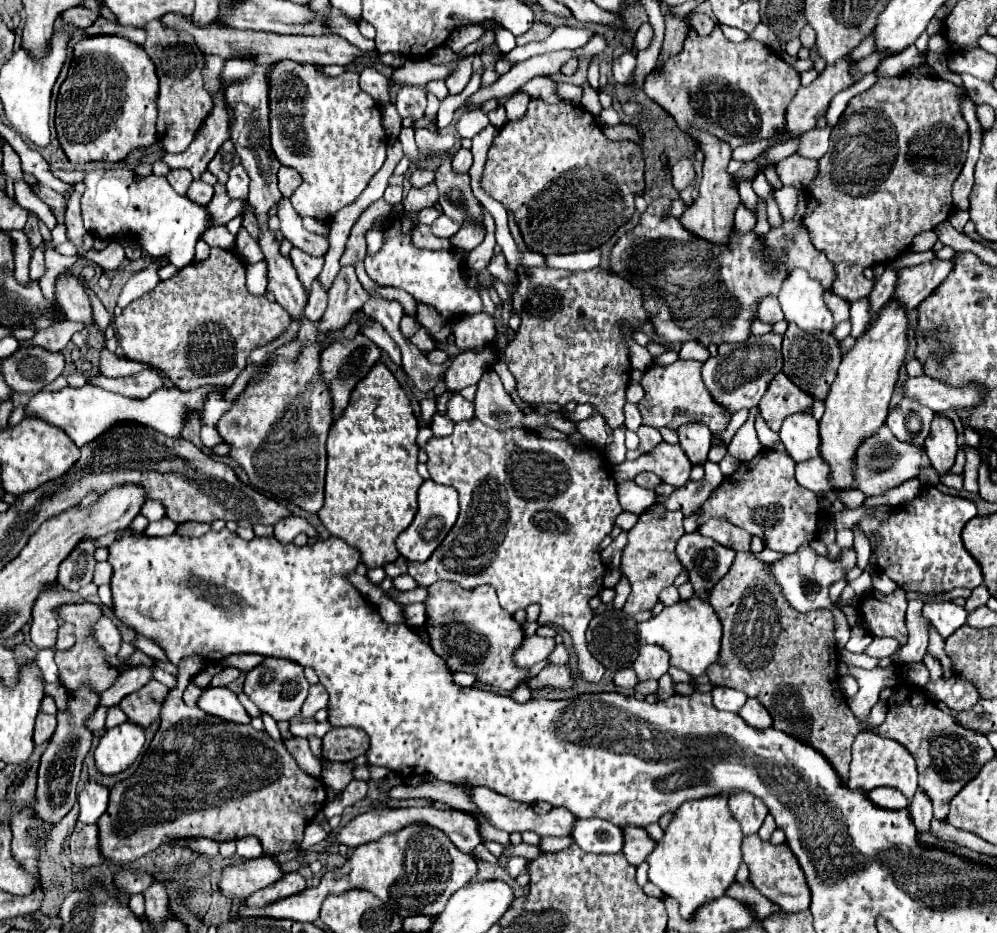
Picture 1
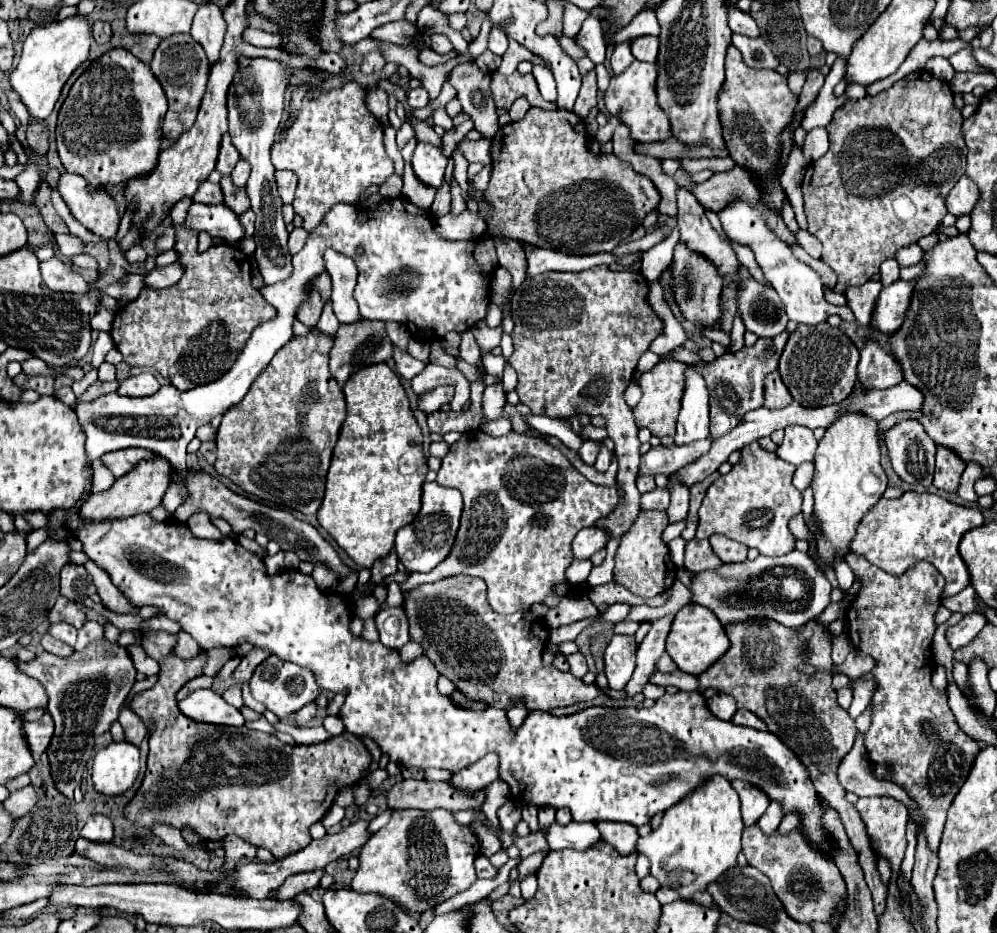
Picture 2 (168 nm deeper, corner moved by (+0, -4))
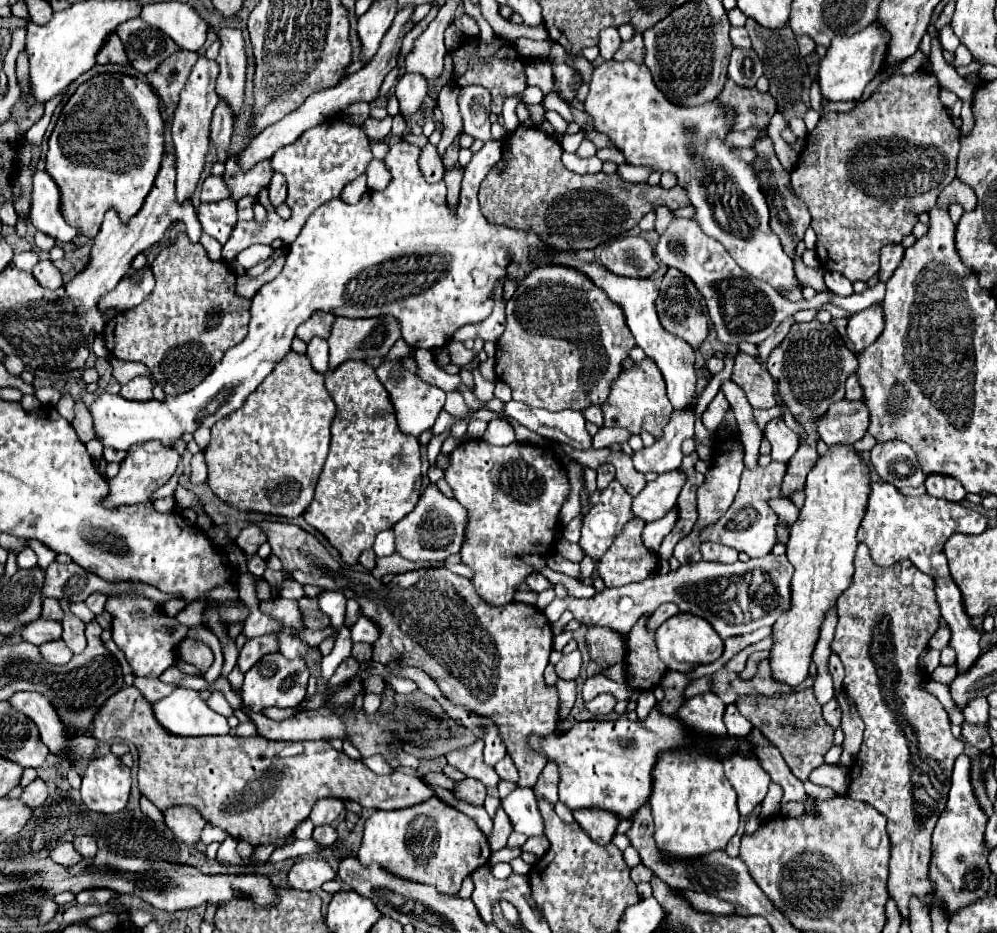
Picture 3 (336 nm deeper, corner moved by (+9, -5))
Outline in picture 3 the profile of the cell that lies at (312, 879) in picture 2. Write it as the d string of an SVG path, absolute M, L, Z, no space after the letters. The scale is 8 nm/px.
M303 859L295 863L289 871L289 887L303 889L303 891L315 891L323 883L333 881L335 877L337 877L335 871L325 859Z

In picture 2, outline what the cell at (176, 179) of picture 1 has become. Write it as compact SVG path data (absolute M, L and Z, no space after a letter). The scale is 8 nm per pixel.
M190 198L178 200L170 208L170 218L176 226L176 250L180 252L180 262L184 264L184 276L170 288L142 288L140 296L132 302L128 302L120 312L116 312L112 322L112 340L116 348L122 352L124 362L138 368L154 368L164 378L170 380L172 386L178 390L192 390L196 386L208 384L212 380L218 380L232 368L236 362L236 356L240 354L240 348L244 348L248 336L256 326L260 326L264 320L276 318L276 310L260 296L260 292L252 286L250 276L250 262L248 256L236 248L226 244L214 244L204 254L196 252L198 234L192 230L182 228L182 222L186 218L188 206L192 204Z

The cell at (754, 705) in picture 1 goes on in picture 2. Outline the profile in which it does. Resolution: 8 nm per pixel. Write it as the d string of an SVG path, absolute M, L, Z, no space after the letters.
M738 710L738 712L732 716L732 722L734 722L734 724L740 724L740 726L754 728L754 730L766 730L764 720L760 720L756 714L752 714L752 712L748 712L748 710Z

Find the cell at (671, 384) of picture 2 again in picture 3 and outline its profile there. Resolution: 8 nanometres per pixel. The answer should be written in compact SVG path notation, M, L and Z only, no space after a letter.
M643 359L641 363L635 363L631 369L623 369L619 373L601 409L603 409L603 419L607 427L623 427L635 435L639 435L641 431L649 431L653 437L659 437L663 433L663 427L667 425L673 405L665 393L663 377L657 365L649 359Z

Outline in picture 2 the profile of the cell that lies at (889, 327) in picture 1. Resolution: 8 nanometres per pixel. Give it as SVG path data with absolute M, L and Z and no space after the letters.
M840 412L840 416L836 416L836 420L826 428L824 438L818 442L814 464L814 514L820 522L816 544L822 562L832 564L834 556L844 556L848 552L856 524L864 512L878 502L888 486L888 478L880 466L878 422L870 416L860 416L860 412Z

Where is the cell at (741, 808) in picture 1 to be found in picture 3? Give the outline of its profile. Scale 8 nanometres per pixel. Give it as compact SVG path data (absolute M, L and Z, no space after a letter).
M727 757L725 775L739 795L739 813L747 817L765 799L771 777L755 757Z

